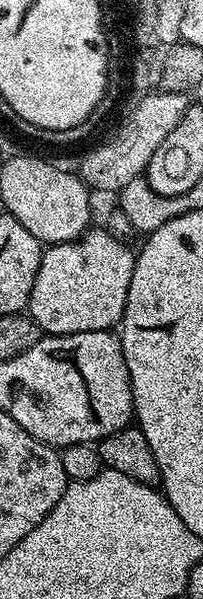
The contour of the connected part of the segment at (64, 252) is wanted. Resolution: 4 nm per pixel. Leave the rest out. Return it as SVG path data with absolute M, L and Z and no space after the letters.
M90 227L76 240L48 245L42 251L39 274L31 286L28 315L51 336L76 332L103 332L120 325L135 259L124 239L104 227Z

